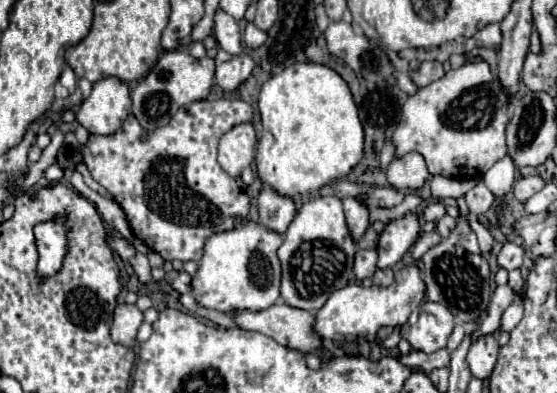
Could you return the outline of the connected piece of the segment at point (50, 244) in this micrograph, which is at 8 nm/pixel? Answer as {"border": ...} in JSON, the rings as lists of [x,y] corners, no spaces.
{"border":[[[48,221],[36,225],[34,235],[40,255],[38,273],[42,277],[50,277],[62,267],[62,259],[66,255],[66,229],[56,221]]]}

